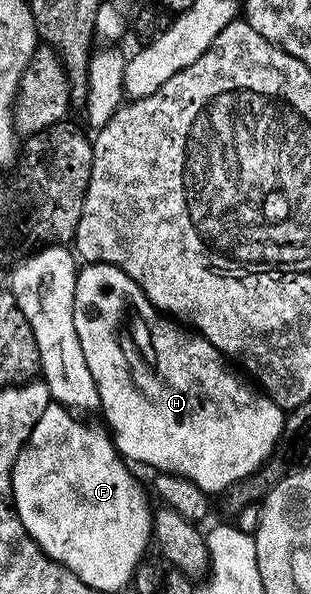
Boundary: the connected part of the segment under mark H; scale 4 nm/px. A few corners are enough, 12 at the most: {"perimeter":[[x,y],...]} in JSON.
{"perimeter":[[123,270],[75,330],[126,461],[221,494],[286,417]]}

